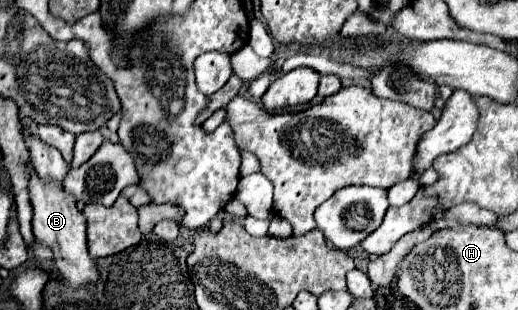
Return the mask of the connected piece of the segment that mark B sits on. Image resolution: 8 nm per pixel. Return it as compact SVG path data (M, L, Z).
M32 172L32 176L30 176L30 196L32 196L32 208L34 208L34 218L32 218L34 236L42 246L52 250L56 270L64 278L66 286L82 288L90 282L96 282L100 276L98 264L88 252L86 220L84 220L82 212L78 212L74 198L66 196L64 188L58 184L46 186L46 182L42 182L36 176L36 172Z

